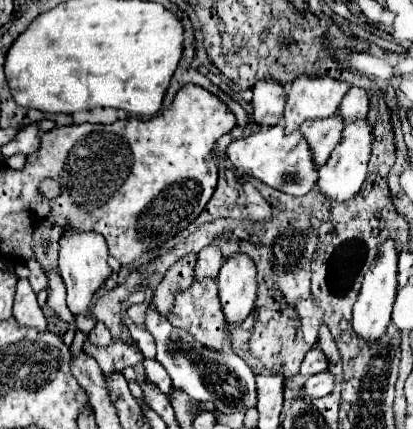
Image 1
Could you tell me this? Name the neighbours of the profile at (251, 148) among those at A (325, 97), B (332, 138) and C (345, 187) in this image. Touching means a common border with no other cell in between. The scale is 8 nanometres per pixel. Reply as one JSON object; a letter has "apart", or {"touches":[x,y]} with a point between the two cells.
{"A":{"touches":[289,132]},"B":{"touches":[309,148]},"C":{"touches":[317,177]}}

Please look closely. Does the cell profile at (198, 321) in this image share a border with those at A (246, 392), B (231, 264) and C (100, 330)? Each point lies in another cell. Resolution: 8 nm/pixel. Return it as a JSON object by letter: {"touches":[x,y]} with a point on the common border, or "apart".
{"A":{"touches":[193,337]},"B":{"touches":[221,304]},"C":"apart"}

